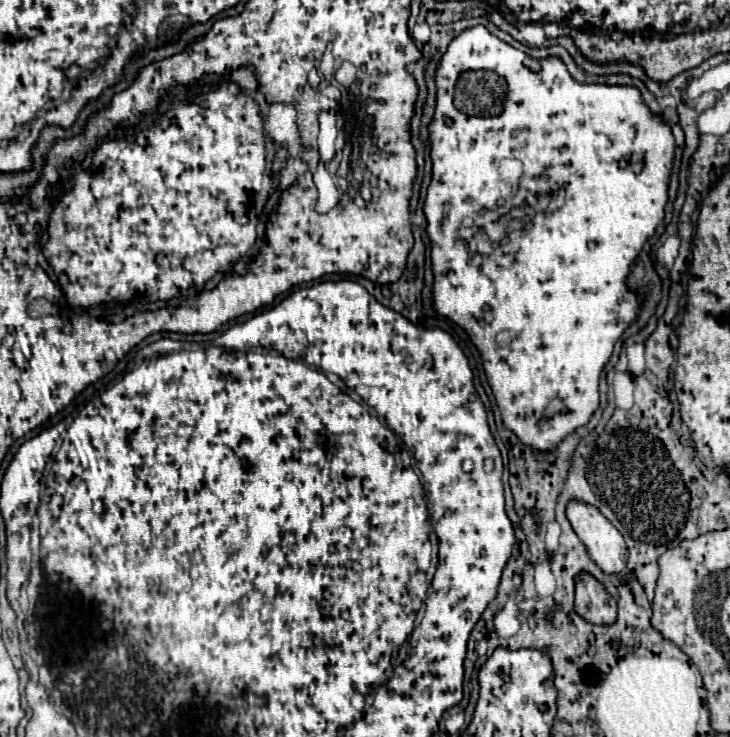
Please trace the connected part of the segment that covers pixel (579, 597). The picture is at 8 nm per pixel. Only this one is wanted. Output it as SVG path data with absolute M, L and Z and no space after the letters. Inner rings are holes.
M588 572L576 576L574 608L590 624L612 624L616 620L616 600L606 592L604 584Z

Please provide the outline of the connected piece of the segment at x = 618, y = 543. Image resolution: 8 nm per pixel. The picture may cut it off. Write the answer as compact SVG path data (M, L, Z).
M570 500L566 516L578 538L586 544L590 558L606 574L618 574L626 568L624 538L598 508L580 500Z

